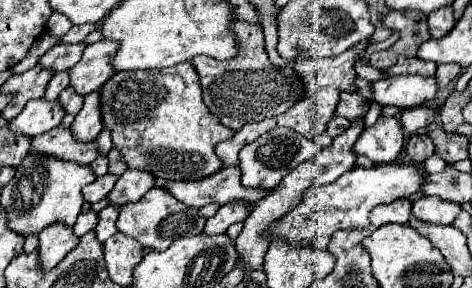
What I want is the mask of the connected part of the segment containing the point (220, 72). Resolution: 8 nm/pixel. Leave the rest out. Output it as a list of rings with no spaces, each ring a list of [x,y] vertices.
[[[235,20],[229,24],[229,30],[237,38],[239,52],[235,58],[213,60],[209,56],[197,56],[191,60],[191,64],[201,80],[205,106],[221,120],[221,124],[229,126],[231,130],[239,130],[243,124],[283,114],[301,98],[303,86],[293,68],[277,68],[269,62],[261,26]]]

